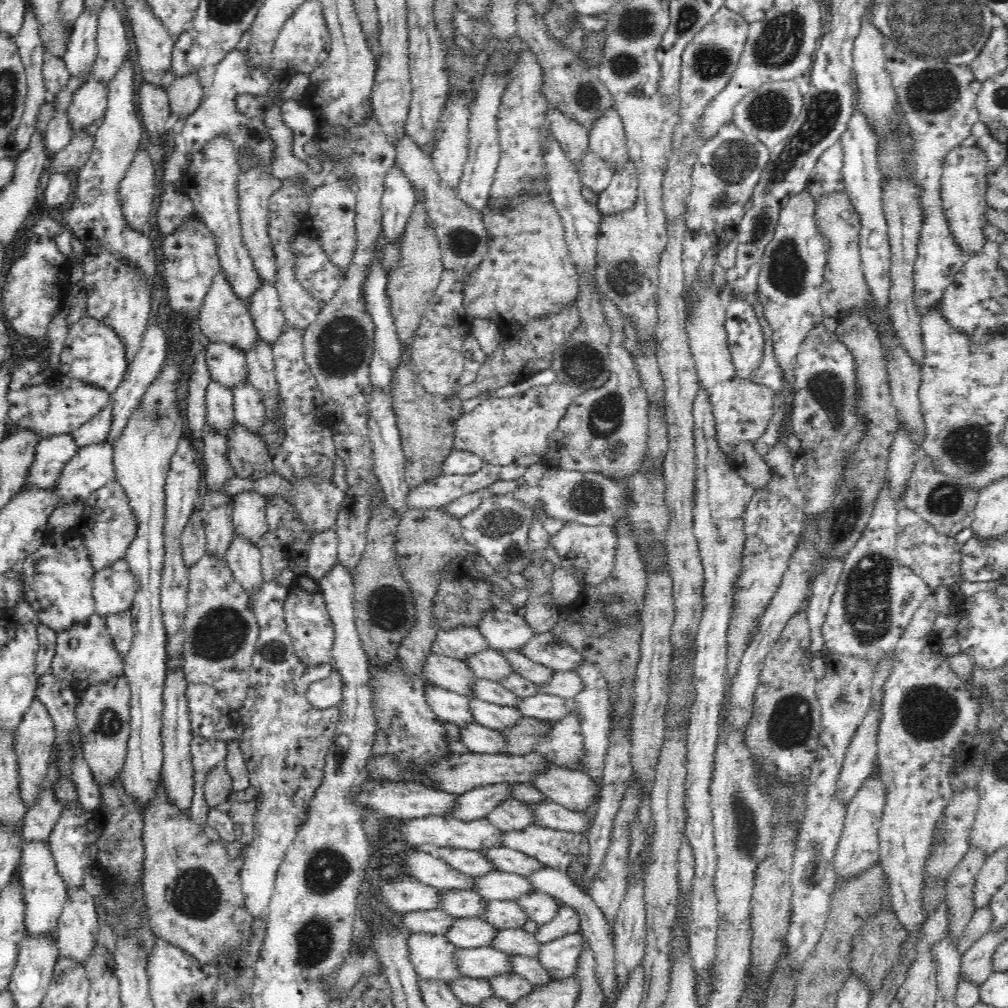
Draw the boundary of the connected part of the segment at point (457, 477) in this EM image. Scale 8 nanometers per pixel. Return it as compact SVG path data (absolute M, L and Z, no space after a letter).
M486 464L477 473L438 475L417 487L409 487L407 503L410 508L443 507L469 492L486 489L498 480L520 480L527 467Z

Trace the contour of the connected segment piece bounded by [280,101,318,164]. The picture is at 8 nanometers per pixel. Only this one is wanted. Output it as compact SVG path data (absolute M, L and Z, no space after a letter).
M301 101L289 103L288 106L282 108L280 113L282 113L282 121L292 129L292 137L294 137L293 154L306 164L309 158L304 152L304 145L314 140L313 137L318 129L318 122L316 122L314 113Z

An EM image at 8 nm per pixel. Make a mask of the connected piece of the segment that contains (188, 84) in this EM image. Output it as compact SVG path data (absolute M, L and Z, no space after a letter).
M197 72L178 76L167 88L170 112L173 115L188 116L200 105L202 85L198 82Z

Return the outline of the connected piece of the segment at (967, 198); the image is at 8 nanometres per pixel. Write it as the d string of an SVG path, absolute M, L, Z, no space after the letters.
M975 144L966 149L961 146L954 148L946 156L942 168L941 199L950 231L954 233L958 247L970 251L972 255L982 253L982 248L988 241L983 235L984 226L989 223L985 216L989 208L986 203L988 164L987 157Z

